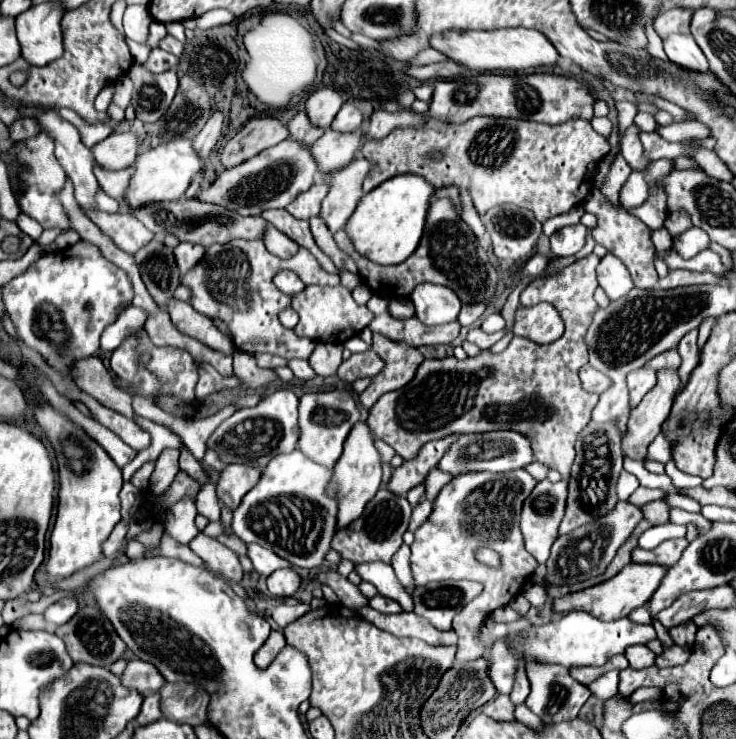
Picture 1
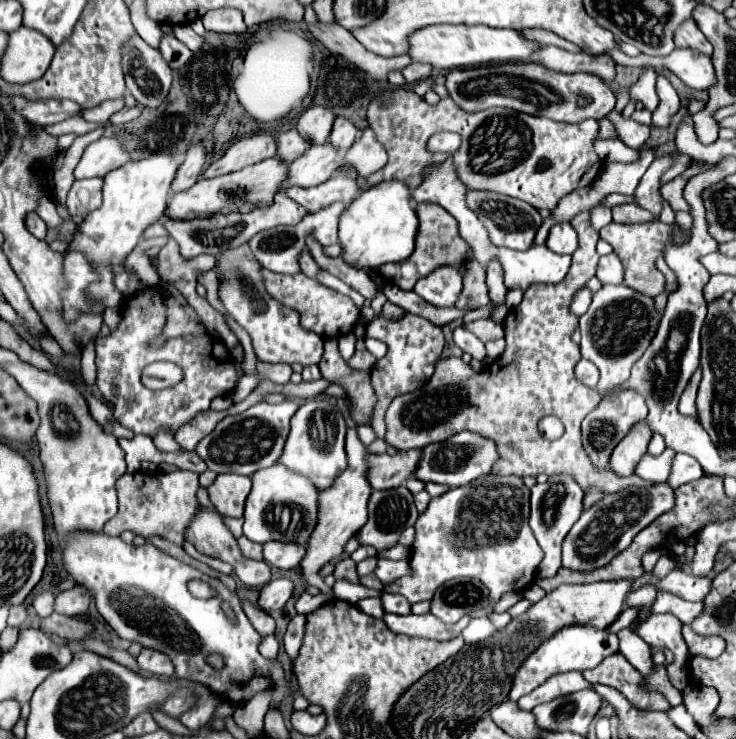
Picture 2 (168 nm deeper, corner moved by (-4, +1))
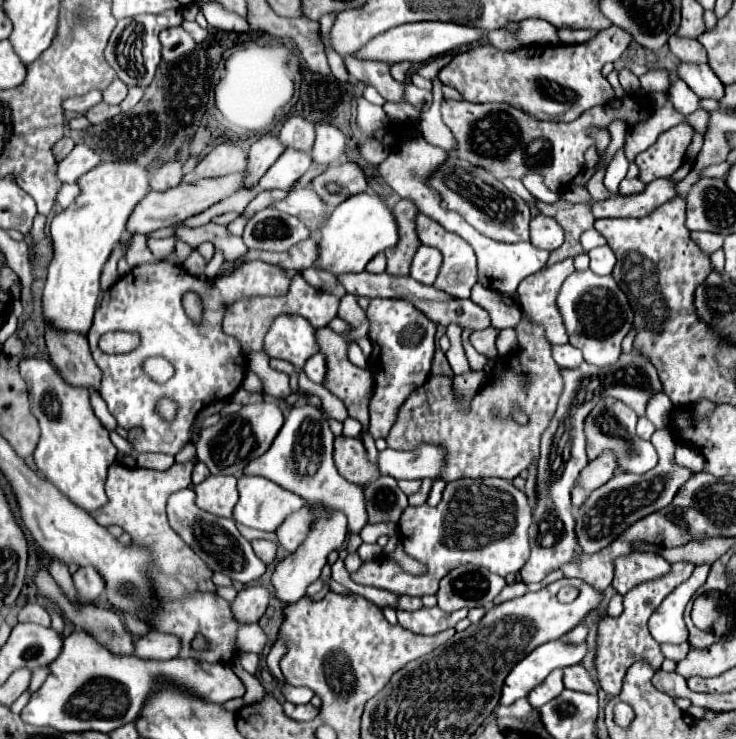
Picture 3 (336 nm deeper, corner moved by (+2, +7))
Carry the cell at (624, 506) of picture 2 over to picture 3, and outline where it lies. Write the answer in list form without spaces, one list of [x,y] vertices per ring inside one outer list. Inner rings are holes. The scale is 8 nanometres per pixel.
[[[670,427],[656,431],[654,435],[660,435],[660,461],[654,469],[650,469],[644,475],[634,475],[634,473],[616,473],[610,483],[604,483],[596,491],[592,491],[586,499],[586,503],[576,511],[576,541],[582,547],[582,553],[592,555],[598,553],[600,549],[608,547],[614,539],[618,539],[626,527],[634,525],[642,517],[664,509],[666,505],[672,503],[674,495],[678,489],[690,479],[692,471],[684,469],[674,463],[674,435]]]

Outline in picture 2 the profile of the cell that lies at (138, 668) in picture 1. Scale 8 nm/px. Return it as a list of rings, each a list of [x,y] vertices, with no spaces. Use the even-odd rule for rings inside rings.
[[[142,649],[142,653],[138,655],[138,667],[146,673],[152,673],[156,677],[172,677],[174,675],[174,667],[172,661],[166,653],[162,651],[150,651],[150,649]]]

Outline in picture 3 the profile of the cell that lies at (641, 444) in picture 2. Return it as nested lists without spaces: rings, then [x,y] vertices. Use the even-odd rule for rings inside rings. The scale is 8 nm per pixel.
[[[604,451],[600,457],[596,457],[594,461],[590,461],[582,469],[582,473],[580,473],[580,477],[578,477],[576,483],[580,483],[586,491],[594,491],[600,485],[608,483],[614,477],[616,469],[618,469],[616,455],[612,451]]]

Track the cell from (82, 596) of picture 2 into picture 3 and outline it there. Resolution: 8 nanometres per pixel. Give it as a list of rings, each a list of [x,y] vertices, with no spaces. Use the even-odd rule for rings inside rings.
[[[90,567],[78,569],[72,575],[72,579],[74,579],[74,587],[78,591],[78,599],[82,603],[94,603],[100,597],[100,593],[104,591],[102,589],[102,577],[98,577],[96,569],[90,569]]]

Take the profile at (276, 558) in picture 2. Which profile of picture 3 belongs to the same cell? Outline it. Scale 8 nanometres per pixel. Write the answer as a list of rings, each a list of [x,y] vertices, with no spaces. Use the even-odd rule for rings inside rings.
[[[300,509],[298,513],[294,513],[294,517],[288,517],[274,533],[278,537],[278,545],[284,547],[286,551],[294,551],[306,537],[308,529],[310,529],[310,521],[314,521],[314,513],[310,513],[310,509]]]

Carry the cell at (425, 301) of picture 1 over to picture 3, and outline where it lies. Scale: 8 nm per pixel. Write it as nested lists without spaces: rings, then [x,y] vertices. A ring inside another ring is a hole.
[[[420,245],[418,253],[414,255],[412,267],[410,267],[410,277],[420,281],[422,285],[434,285],[434,279],[438,277],[440,271],[440,253],[434,247]]]

